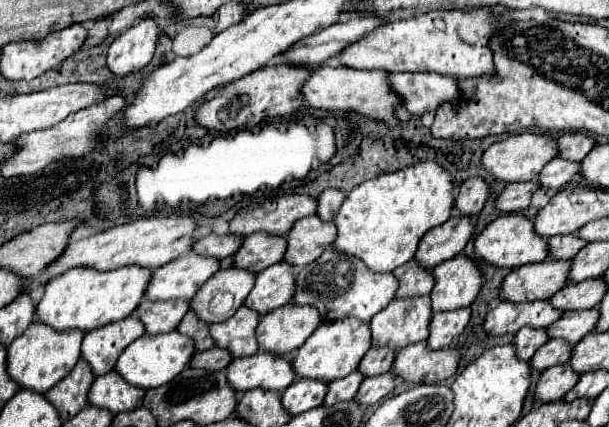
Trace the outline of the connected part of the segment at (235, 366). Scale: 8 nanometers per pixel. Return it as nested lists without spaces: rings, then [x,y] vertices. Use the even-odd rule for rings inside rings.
[[[265,350],[249,358],[235,358],[227,368],[227,380],[237,392],[253,388],[283,392],[295,378],[289,356],[277,356]]]

